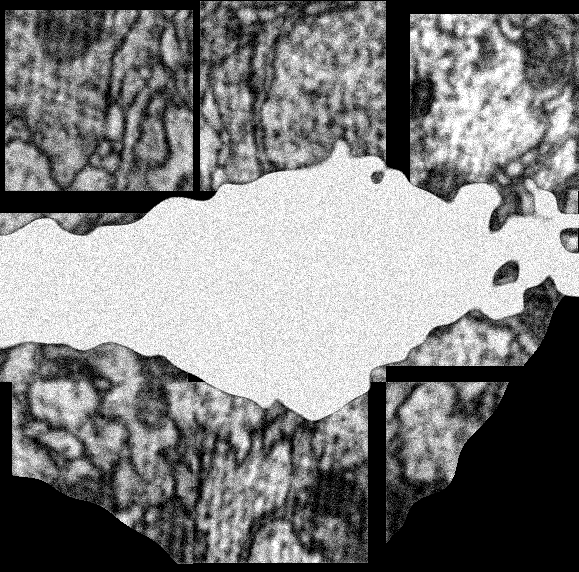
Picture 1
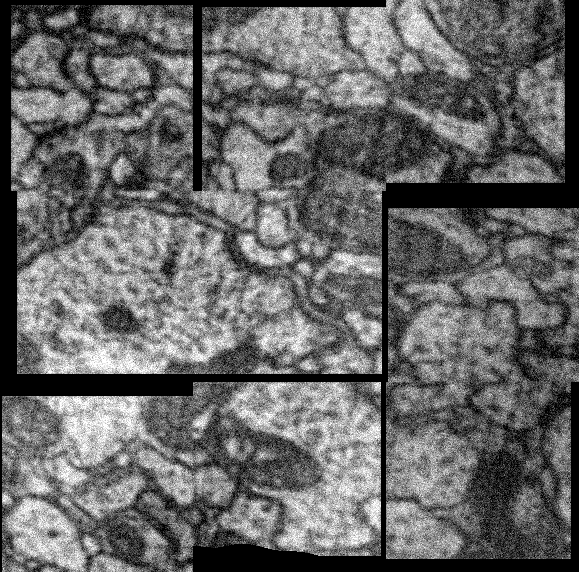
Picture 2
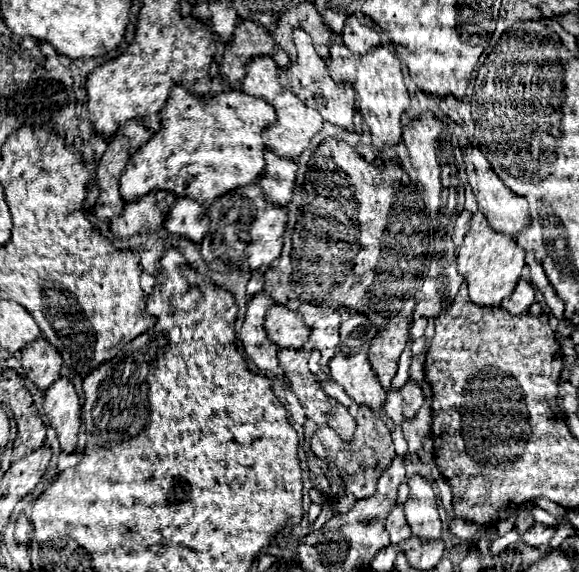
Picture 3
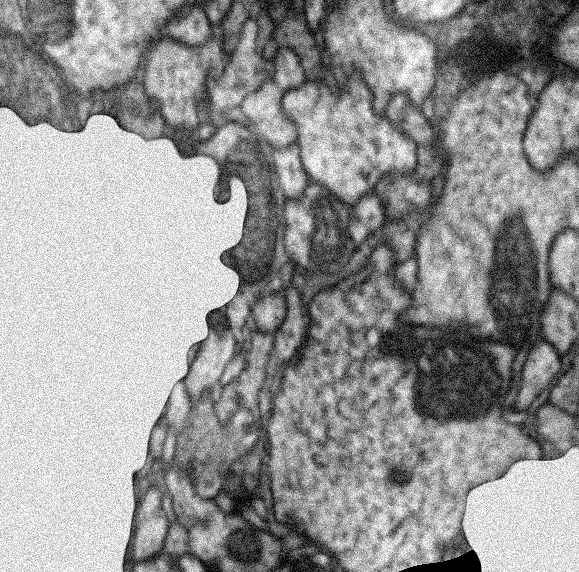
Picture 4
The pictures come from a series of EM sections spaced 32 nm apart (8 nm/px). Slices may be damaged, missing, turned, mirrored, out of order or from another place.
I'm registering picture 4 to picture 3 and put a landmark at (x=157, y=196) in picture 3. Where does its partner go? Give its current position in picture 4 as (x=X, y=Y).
(x=388, y=177)

